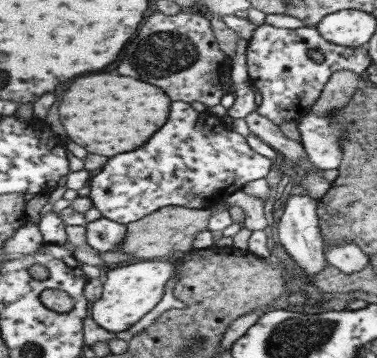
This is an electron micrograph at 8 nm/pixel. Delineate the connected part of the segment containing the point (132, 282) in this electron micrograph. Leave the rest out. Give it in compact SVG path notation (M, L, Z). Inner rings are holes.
M143 260L127 266L111 266L105 273L99 299L88 303L88 317L109 333L126 331L159 302L165 292L165 282L173 276L173 270L175 268L169 261Z

